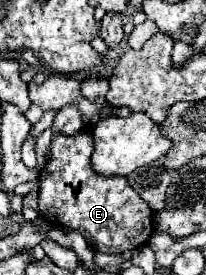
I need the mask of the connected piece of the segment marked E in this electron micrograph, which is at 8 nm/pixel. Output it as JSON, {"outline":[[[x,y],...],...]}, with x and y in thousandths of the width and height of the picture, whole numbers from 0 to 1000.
{"outline":[[[393,469],[364,491],[257,491],[248,571],[189,629],[189,775],[238,811],[383,840],[461,876],[490,920],[646,913],[743,847],[743,767],[636,687],[607,644],[500,644],[442,615],[451,491]]]}

